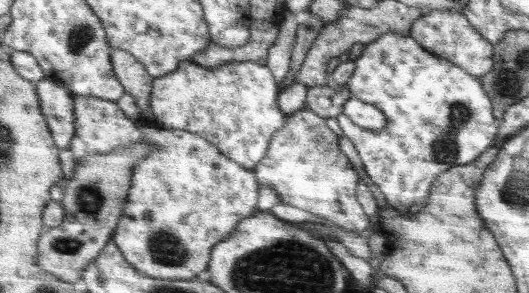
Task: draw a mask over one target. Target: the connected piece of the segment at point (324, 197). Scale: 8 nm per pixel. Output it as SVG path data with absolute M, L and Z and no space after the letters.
M304 107L286 116L286 125L270 141L266 158L253 168L258 185L271 187L281 202L328 219L349 232L360 232L372 219L357 202L359 175L337 147L337 134L329 130L326 118Z

